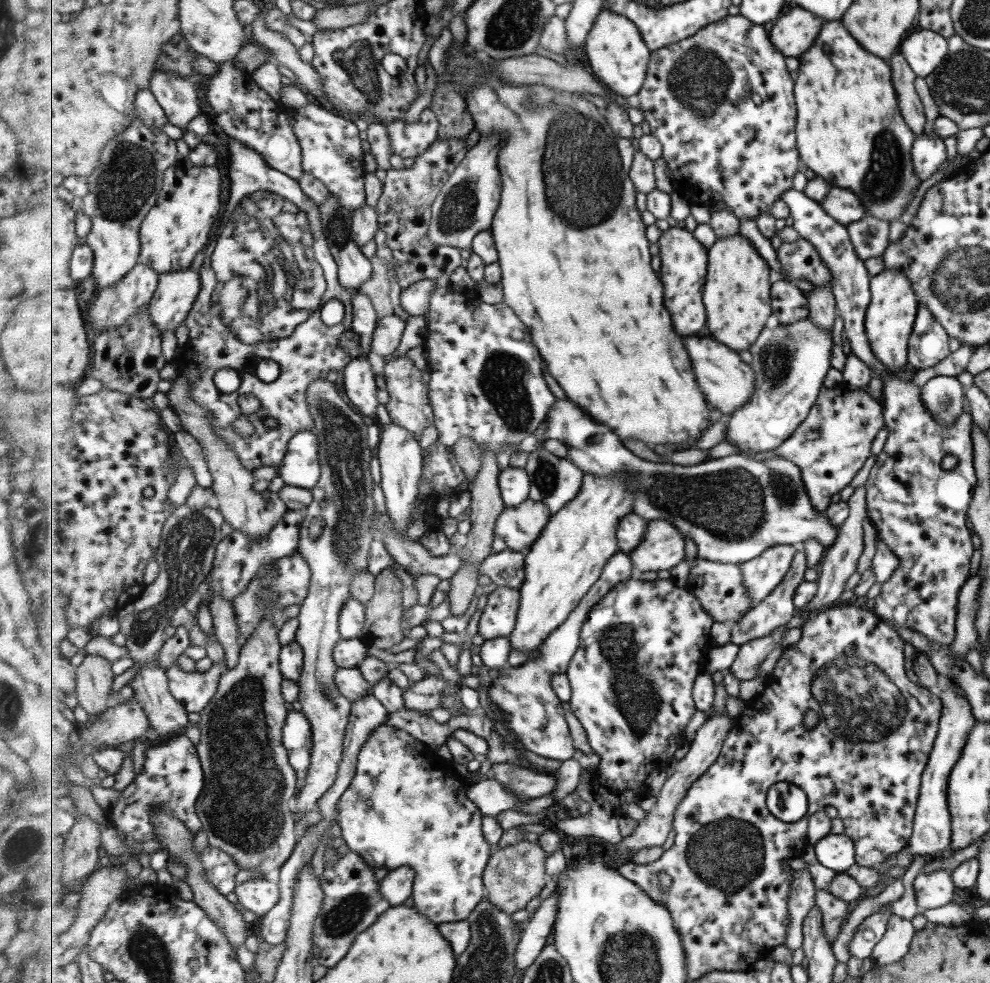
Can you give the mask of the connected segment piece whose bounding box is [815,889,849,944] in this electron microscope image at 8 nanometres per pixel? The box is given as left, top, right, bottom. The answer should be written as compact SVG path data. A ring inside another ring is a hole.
M816 890L816 908L821 912L821 922L823 933L827 936L827 941L833 943L840 931L847 913L849 904L833 897L825 890Z

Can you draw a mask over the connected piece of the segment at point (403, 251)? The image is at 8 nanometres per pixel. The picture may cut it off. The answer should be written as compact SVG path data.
M467 135L464 139L437 139L427 151L420 154L411 167L397 170L391 167L387 171L386 179L383 182L382 195L377 202L376 211L378 212L380 228L386 233L385 244L392 251L392 257L398 262L396 267L387 263L387 267L394 270L394 274L398 280L398 284L402 289L409 288L412 284L420 280L430 278L439 281L446 278L449 274L453 274L453 270L457 270L463 264L463 256L461 249L454 246L436 245L430 239L430 224L432 221L432 206L440 196L443 185L454 174L458 164L465 158L470 149L467 144Z

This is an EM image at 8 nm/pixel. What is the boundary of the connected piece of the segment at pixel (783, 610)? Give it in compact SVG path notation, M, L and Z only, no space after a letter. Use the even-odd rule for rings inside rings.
M799 543L796 547L798 548L796 558L789 569L788 575L784 578L784 582L780 583L780 586L763 603L754 606L741 620L730 624L729 642L741 646L747 644L750 640L769 636L773 630L779 628L779 626L787 625L787 622L793 618L796 606L794 596L799 585L805 581L805 570L808 567L804 543Z

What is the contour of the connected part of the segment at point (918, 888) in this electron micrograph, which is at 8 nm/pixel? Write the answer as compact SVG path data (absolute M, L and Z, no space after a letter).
M950 871L919 872L913 880L913 896L919 911L939 908L956 900Z

